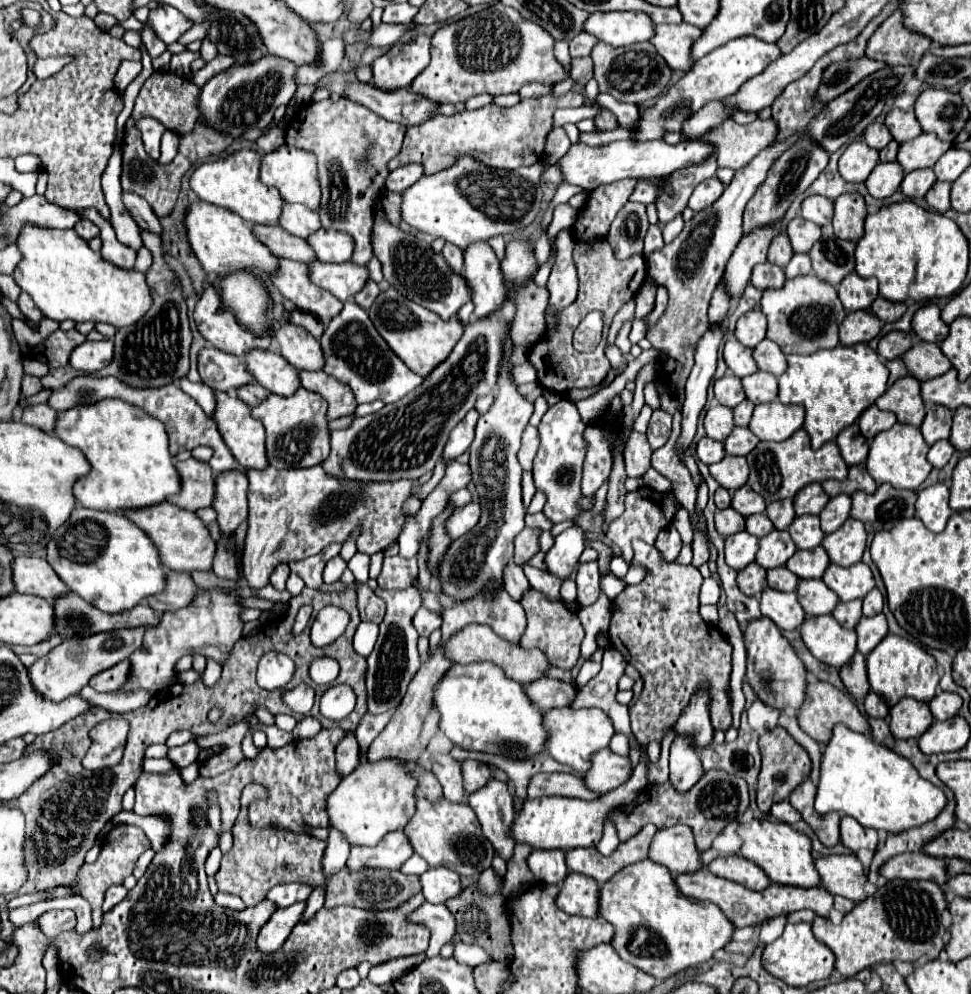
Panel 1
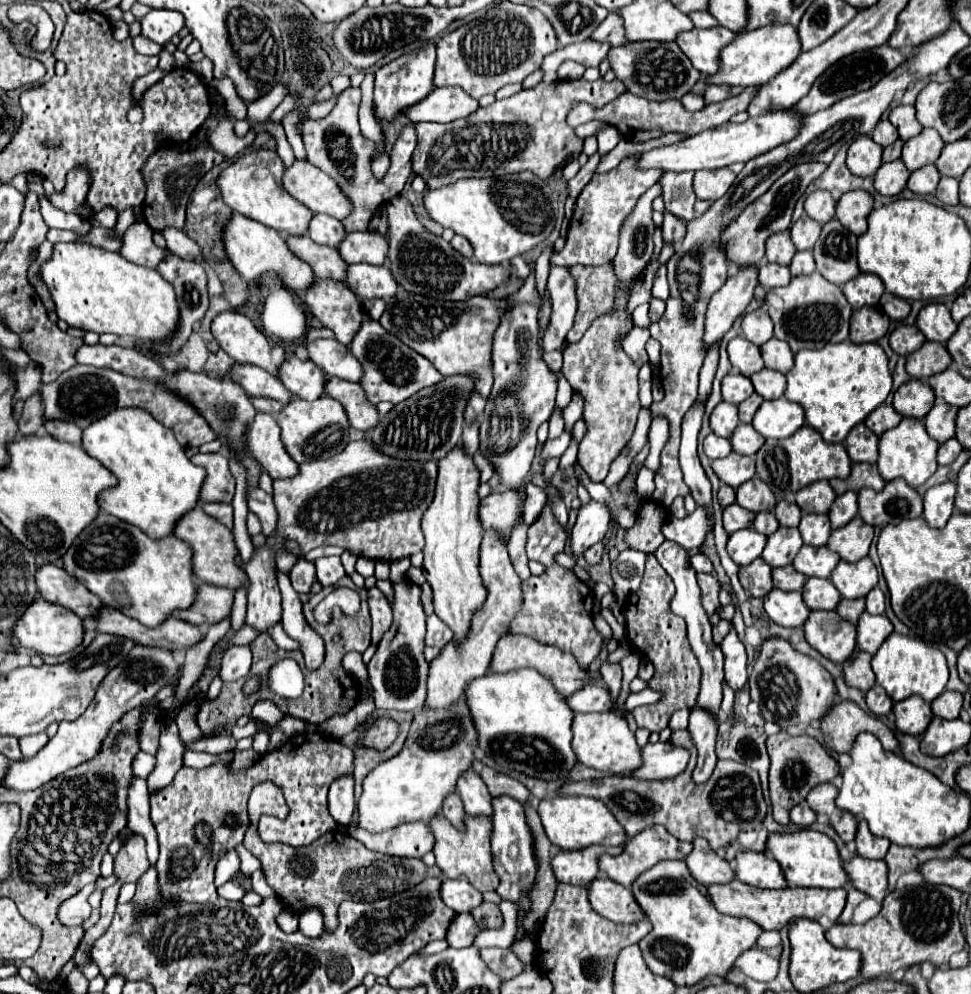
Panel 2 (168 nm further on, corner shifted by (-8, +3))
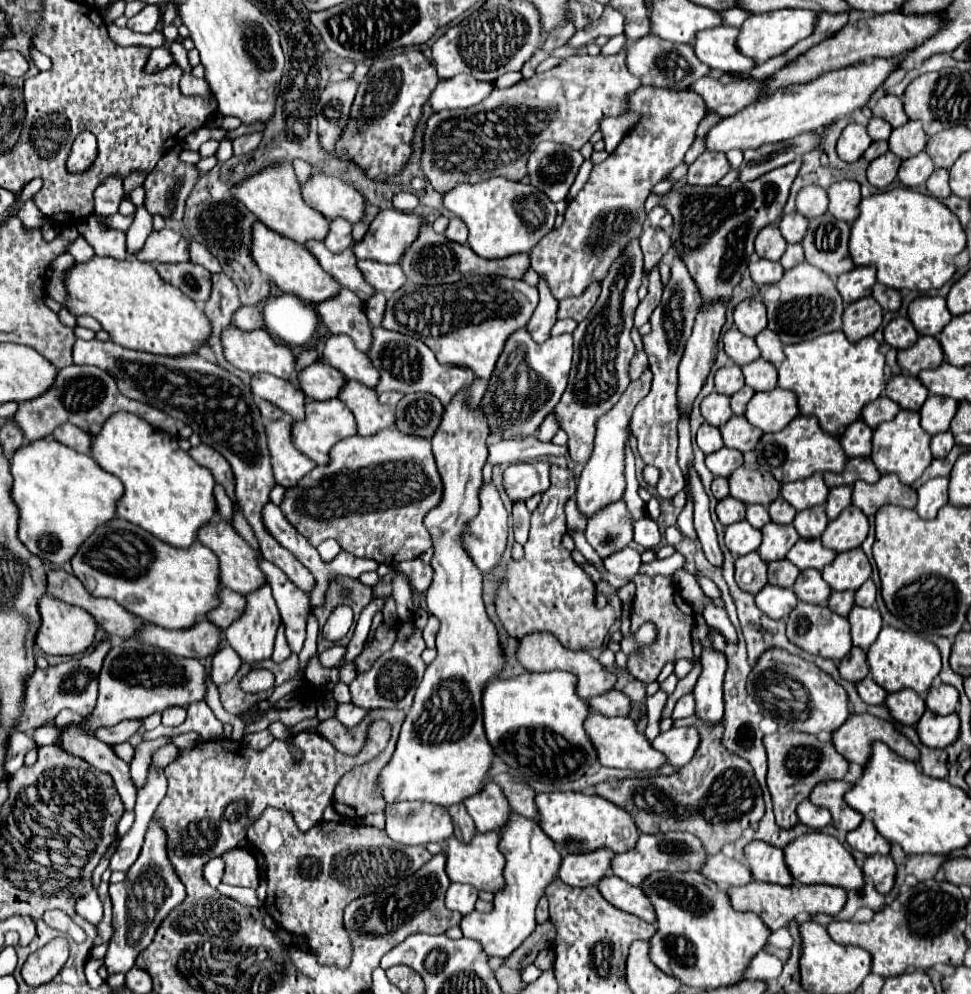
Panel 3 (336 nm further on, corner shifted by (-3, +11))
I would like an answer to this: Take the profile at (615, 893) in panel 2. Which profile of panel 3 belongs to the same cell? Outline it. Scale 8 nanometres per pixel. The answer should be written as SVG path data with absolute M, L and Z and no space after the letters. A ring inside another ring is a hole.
M608 874L600 884L598 884L600 894L610 900L616 908L636 914L638 918L646 920L648 924L656 922L656 912L654 906L650 902L650 898L644 894L642 888L632 886L628 882L624 882L622 878L616 878L614 874Z

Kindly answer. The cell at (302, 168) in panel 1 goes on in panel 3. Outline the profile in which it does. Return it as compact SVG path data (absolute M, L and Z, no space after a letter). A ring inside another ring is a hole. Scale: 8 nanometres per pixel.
M314 172L310 182L302 184L302 194L306 204L322 212L328 220L344 218L356 224L366 216L366 200L362 194L334 176Z

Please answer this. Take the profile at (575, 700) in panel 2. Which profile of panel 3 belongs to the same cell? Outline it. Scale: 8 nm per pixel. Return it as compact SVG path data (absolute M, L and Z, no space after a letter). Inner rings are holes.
M612 690L610 694L602 694L602 698L590 698L590 708L602 716L628 716L630 714L630 698L624 692Z

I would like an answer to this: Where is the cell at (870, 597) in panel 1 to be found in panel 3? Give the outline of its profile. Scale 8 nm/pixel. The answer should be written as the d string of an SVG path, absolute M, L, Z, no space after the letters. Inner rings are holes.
M868 580L856 590L856 606L872 606L874 600L876 600L876 586L872 580Z

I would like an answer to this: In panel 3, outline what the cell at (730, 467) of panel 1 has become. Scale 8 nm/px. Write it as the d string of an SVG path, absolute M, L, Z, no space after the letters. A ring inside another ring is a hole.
M720 448L718 452L712 452L706 456L706 466L714 476L724 476L728 478L740 464L744 462L742 454L738 454L738 450L730 450L730 448Z

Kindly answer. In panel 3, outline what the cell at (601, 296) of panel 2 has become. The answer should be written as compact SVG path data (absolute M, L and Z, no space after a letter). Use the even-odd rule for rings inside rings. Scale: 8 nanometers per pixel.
M592 282L582 296L578 298L566 298L558 304L558 318L574 318L576 322L582 322L588 312L592 310L592 306L596 304L600 294L600 284Z

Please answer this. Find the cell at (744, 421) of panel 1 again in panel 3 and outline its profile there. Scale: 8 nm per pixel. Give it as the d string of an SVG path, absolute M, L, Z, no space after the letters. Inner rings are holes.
M744 386L742 390L738 390L734 396L732 396L732 412L736 416L742 416L744 410L746 410L746 404L750 402L750 398L754 396L754 390L750 386Z

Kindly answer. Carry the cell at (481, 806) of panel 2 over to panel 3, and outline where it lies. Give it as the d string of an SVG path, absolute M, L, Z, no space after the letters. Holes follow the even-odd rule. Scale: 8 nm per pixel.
M488 782L488 786L484 786L482 794L476 794L474 798L466 798L464 802L468 814L472 816L476 830L480 834L486 832L500 832L508 818L510 818L510 804L502 792L502 788L496 782Z

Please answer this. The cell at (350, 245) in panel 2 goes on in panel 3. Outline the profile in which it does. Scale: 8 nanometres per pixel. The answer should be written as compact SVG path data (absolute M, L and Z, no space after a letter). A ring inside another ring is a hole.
M380 210L372 220L362 242L354 244L356 258L398 264L410 244L418 238L420 228L426 224L424 216L400 210Z

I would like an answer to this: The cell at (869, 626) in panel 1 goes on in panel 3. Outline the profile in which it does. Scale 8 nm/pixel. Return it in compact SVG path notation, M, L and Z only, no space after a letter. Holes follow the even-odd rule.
M854 606L850 616L850 626L852 626L852 642L854 646L868 650L874 640L878 638L878 632L882 628L882 616L876 608L860 608Z

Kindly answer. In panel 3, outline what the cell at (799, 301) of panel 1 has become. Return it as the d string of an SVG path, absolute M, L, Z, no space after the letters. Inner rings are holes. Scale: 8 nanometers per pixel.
M806 264L806 280L804 274L798 270L800 268L786 270L782 280L774 284L774 288L780 290L780 298L776 302L764 302L768 308L768 328L780 336L782 344L796 344L834 332L842 326L844 306L832 278L812 264Z

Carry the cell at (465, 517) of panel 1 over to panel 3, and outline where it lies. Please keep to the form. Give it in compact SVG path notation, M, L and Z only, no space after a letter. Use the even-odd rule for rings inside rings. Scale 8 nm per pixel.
M534 460L508 466L504 472L504 486L510 500L526 500L532 494L546 492L546 488L550 488L550 462Z

